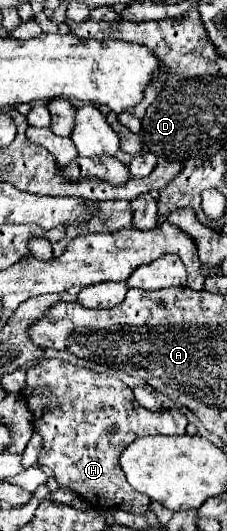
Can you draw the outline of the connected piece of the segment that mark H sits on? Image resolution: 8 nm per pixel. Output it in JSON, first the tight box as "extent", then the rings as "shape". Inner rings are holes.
{"extent":[22,360,186,514],"shape":[[[40,360],[36,366],[28,370],[28,380],[26,388],[22,390],[22,396],[26,398],[26,404],[34,416],[34,428],[42,434],[44,438],[44,448],[38,456],[38,462],[42,466],[48,466],[54,470],[54,476],[60,486],[72,488],[78,496],[82,496],[88,504],[98,506],[98,508],[120,508],[120,510],[132,510],[134,514],[142,514],[148,510],[150,498],[134,492],[130,484],[124,478],[124,472],[120,470],[118,458],[122,450],[132,444],[136,438],[142,436],[182,436],[186,432],[186,416],[178,410],[162,410],[162,412],[150,412],[142,408],[134,394],[132,388],[120,382],[114,376],[98,374],[94,370],[74,366],[66,360]],[[110,426],[118,426],[116,434],[108,434]]]}

